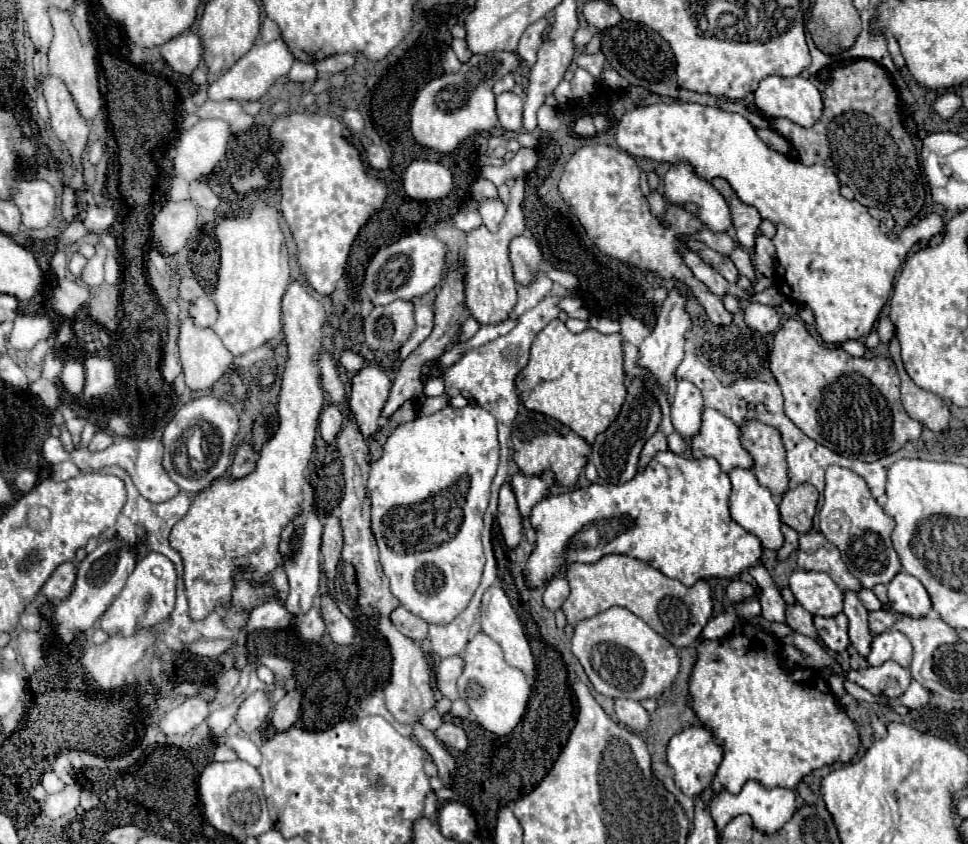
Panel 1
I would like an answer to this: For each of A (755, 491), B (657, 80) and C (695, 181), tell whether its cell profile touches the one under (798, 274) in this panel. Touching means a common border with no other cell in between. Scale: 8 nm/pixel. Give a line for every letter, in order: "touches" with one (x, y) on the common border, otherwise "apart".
A: apart
B: touches (712, 106)
C: touches (693, 166)

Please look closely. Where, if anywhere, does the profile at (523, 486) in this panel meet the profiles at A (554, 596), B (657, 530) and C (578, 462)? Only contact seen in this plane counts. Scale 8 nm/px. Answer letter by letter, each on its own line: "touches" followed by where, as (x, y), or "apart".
A: apart
B: touches (535, 505)
C: touches (532, 475)

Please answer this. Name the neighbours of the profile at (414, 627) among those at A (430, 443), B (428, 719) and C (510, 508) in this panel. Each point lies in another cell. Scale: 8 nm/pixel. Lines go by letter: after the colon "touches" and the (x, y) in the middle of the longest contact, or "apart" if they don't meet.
A: touches (416, 615)
B: apart
C: apart

